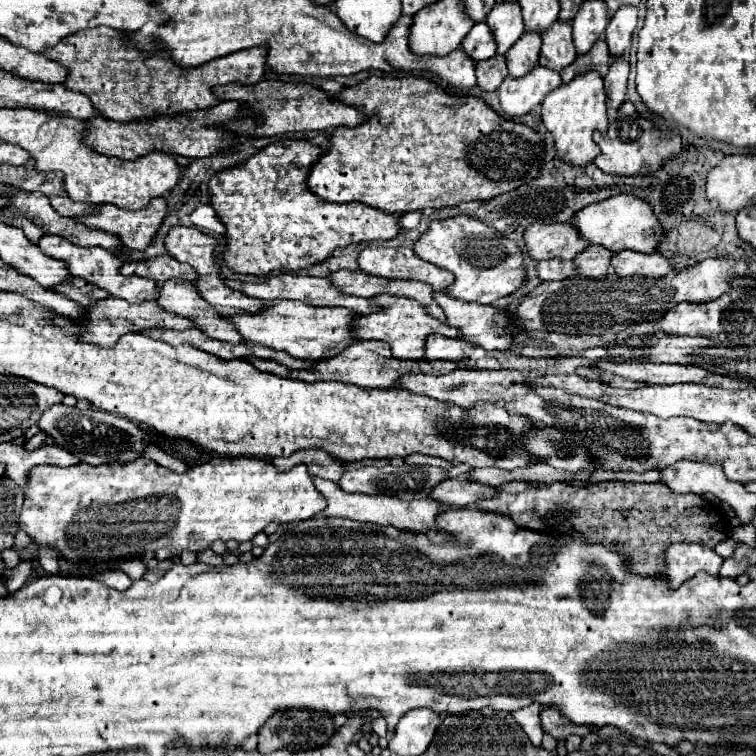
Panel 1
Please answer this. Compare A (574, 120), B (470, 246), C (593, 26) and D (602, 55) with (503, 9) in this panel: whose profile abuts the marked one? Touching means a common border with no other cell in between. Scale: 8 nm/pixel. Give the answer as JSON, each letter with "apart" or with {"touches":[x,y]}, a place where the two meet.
{"A":"apart","B":"apart","C":"apart","D":"apart"}

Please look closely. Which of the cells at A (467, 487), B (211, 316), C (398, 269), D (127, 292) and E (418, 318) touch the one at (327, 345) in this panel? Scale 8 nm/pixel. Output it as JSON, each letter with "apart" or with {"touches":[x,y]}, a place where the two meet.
{"A":"apart","B":{"touches":[231,325]},"C":"apart","D":"apart","E":{"touches":[350,329]}}

